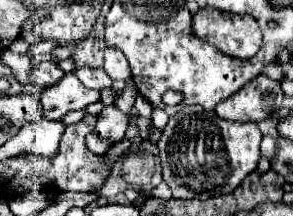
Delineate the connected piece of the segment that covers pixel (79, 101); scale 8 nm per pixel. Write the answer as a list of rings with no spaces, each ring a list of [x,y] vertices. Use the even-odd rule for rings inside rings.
[[[67,73],[59,83],[47,87],[41,95],[43,113],[47,119],[59,121],[65,113],[85,109],[89,103],[99,101],[99,91],[87,89],[73,73]]]

